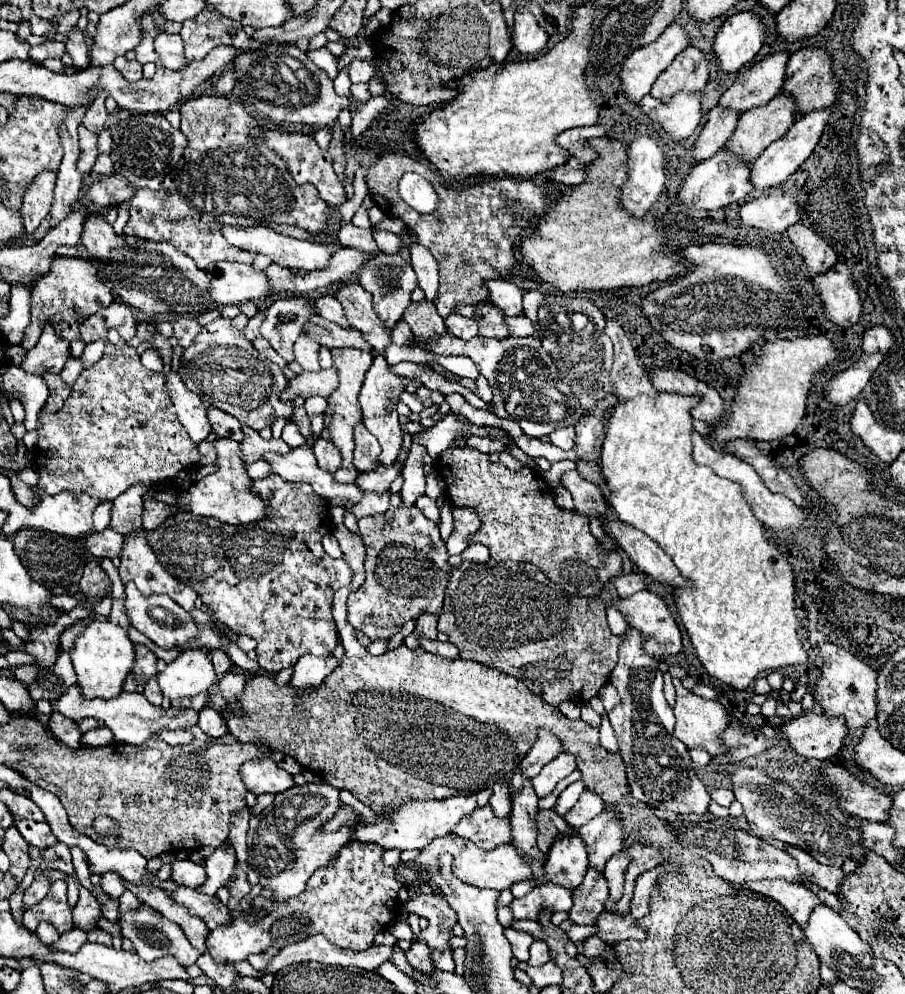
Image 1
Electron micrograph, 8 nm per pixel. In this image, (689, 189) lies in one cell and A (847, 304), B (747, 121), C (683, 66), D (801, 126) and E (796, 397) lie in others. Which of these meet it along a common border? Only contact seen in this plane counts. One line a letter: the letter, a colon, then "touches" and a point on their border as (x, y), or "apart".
A: apart
B: touches (737, 156)
C: apart
D: touches (750, 176)
E: apart

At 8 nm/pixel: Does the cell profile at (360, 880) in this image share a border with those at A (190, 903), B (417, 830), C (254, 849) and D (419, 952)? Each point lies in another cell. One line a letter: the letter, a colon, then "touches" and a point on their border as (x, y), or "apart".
A: touches (223, 924)
B: touches (370, 841)
C: touches (308, 879)
D: apart

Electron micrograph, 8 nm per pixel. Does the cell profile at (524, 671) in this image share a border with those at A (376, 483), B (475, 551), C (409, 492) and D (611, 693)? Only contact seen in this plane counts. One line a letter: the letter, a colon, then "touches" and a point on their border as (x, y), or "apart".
A: apart
B: touches (476, 561)
C: apart
D: touches (601, 687)

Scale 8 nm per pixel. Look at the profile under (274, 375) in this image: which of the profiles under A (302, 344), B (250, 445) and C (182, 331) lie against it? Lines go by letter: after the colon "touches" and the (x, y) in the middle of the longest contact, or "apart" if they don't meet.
A: apart
B: touches (250, 427)
C: touches (194, 340)

